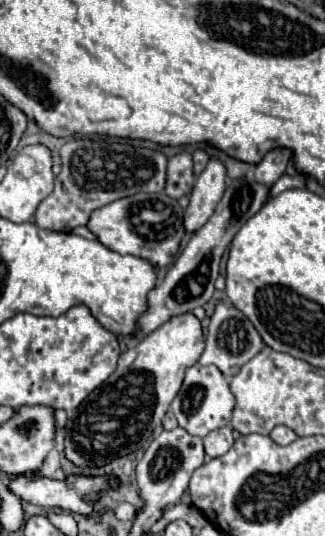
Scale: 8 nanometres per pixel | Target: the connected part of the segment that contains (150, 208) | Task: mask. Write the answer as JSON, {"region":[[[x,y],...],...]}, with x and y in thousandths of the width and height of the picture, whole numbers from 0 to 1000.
{"region":[[[422,360],[348,375],[286,394],[268,420],[298,446],[372,476],[415,476],[458,487],[471,498],[514,498],[532,491],[563,431],[563,390],[508,360]]]}

